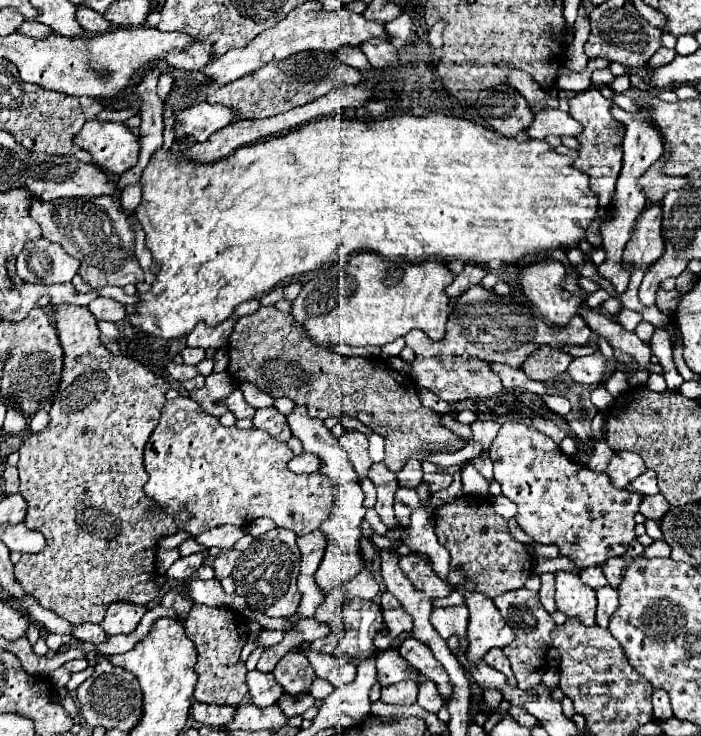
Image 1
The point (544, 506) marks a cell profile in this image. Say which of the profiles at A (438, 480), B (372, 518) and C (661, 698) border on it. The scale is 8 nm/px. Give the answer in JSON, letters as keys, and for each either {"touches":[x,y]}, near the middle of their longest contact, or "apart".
{"A":"apart","B":"apart","C":"apart"}

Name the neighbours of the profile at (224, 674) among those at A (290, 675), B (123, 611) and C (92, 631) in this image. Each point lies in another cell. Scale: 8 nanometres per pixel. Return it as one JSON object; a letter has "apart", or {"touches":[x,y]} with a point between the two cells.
{"A":"apart","B":"apart","C":"apart"}

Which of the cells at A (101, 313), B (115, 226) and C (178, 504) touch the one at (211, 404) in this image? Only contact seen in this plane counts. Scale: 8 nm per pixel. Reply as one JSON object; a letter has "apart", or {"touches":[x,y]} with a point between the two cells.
{"A":"apart","B":"apart","C":{"touches":[202,408]}}

